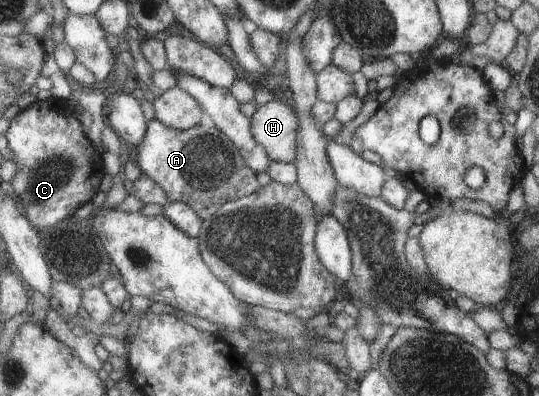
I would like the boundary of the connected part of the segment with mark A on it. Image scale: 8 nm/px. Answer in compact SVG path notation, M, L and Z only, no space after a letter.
M153 118L147 122L143 137L135 148L137 149L135 163L141 172L164 190L169 202L180 201L188 205L202 222L211 217L222 203L249 195L260 187L256 174L245 165L236 146L215 126L204 127L198 124L189 129L173 129Z

